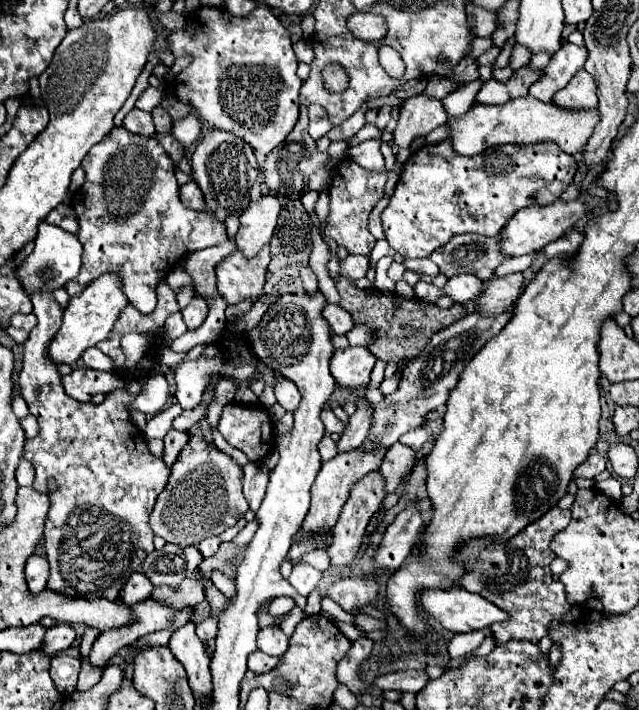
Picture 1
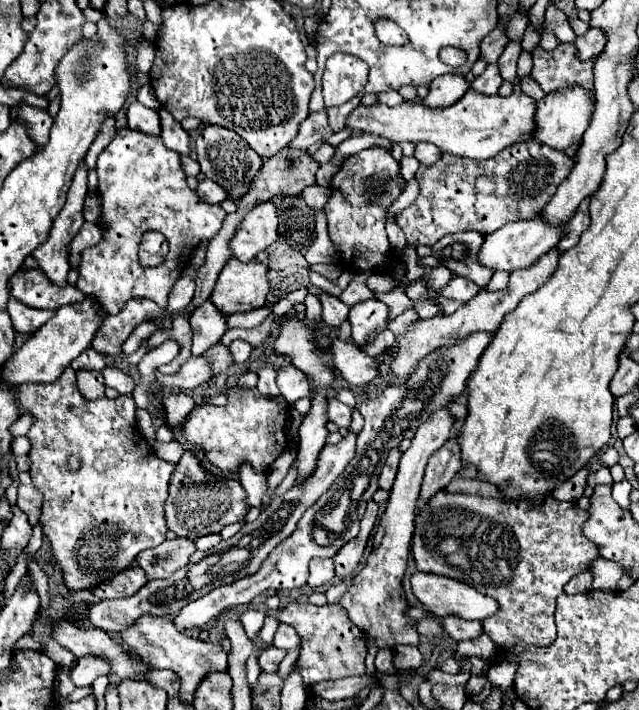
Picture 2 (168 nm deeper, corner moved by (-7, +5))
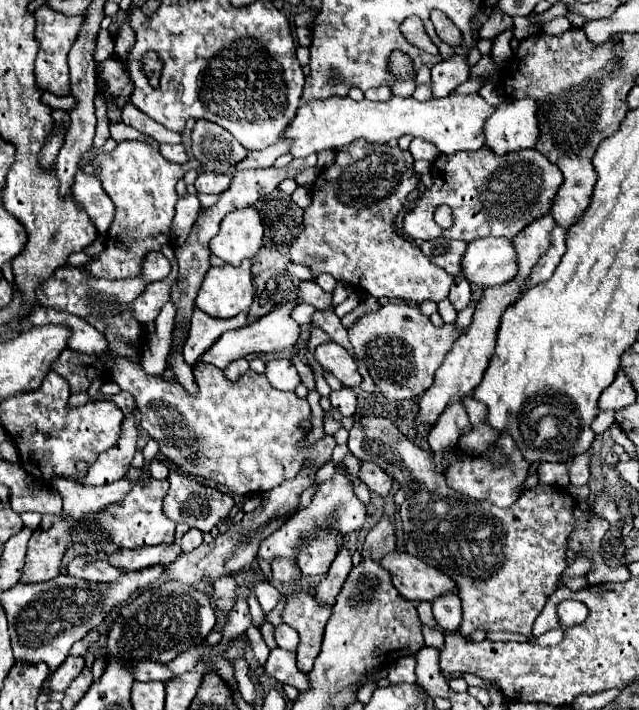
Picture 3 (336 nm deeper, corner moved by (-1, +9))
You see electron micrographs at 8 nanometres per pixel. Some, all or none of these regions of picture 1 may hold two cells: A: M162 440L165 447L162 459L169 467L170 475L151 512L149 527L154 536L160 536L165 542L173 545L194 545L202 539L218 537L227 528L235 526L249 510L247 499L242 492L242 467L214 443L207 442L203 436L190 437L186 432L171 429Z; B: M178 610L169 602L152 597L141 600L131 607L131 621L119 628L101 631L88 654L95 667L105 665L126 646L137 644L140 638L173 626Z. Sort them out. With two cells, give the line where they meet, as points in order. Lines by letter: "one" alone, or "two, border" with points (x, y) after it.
A: two, border (190, 437), (180, 450), (171, 468)
B: one

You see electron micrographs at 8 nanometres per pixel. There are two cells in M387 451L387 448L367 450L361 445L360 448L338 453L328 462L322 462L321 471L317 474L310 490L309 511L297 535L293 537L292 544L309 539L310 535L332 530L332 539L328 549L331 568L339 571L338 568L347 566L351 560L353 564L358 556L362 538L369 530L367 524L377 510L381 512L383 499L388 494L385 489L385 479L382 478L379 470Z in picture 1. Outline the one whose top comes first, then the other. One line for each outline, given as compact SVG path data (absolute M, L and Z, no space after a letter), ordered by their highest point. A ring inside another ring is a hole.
M361 445L360 448L338 453L337 456L332 458L332 460L328 460L328 462L322 462L321 471L317 474L317 478L310 490L311 501L309 511L301 524L300 530L297 531L297 535L293 537L292 544L309 539L310 535L322 534L327 530L332 530L355 484L365 477L366 474L369 474L369 472L379 470L387 451L387 448L367 450Z
M373 470L361 478L357 484L355 484L349 499L343 505L340 516L335 523L335 527L332 528L332 539L328 549L328 555L331 563L331 568L335 571L339 571L341 566L347 566L352 560L355 562L356 556L361 547L362 538L364 537L371 520L371 516L377 512L381 512L382 503L388 492L385 489L385 479L382 478L380 470Z

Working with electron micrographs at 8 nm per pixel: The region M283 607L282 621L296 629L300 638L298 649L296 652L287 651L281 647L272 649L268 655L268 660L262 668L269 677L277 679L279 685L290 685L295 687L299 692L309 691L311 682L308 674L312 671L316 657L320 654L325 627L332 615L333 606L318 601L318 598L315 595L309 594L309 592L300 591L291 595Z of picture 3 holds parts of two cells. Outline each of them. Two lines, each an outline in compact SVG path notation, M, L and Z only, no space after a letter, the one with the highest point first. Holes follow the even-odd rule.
M309 592L291 595L283 605L282 621L296 629L300 638L297 653L298 670L310 674L320 654L326 624L332 615L332 605L318 601Z
M276 647L270 651L268 660L262 668L269 677L277 679L279 685L290 685L299 692L309 691L311 687L308 674L298 670L297 653L295 652Z

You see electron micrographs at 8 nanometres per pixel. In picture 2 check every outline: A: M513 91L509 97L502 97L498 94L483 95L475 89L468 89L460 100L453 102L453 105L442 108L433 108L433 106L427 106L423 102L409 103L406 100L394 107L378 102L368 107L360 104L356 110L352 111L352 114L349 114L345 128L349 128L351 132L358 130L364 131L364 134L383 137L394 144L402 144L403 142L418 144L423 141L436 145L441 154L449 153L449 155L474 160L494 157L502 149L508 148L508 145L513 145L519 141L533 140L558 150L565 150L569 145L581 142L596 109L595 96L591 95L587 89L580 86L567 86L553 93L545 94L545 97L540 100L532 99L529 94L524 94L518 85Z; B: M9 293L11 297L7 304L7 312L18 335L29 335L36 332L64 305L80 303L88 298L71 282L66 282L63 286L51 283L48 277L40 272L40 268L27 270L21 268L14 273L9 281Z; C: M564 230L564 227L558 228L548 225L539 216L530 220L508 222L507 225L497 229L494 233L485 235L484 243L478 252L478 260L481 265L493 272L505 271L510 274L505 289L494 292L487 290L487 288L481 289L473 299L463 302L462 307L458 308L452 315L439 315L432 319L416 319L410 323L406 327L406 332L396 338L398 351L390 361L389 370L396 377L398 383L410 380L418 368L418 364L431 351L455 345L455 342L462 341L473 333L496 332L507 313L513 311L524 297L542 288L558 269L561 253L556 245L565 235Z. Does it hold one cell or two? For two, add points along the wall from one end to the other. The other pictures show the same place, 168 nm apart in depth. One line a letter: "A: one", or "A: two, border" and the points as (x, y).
A: two, border (536, 100), (535, 112), (533, 114), (533, 129), (528, 137), (529, 139)
B: two, border (11, 297), (14, 296), (36, 308), (55, 311)
C: two, border (555, 248), (553, 247), (529, 267), (516, 269), (511, 274)

